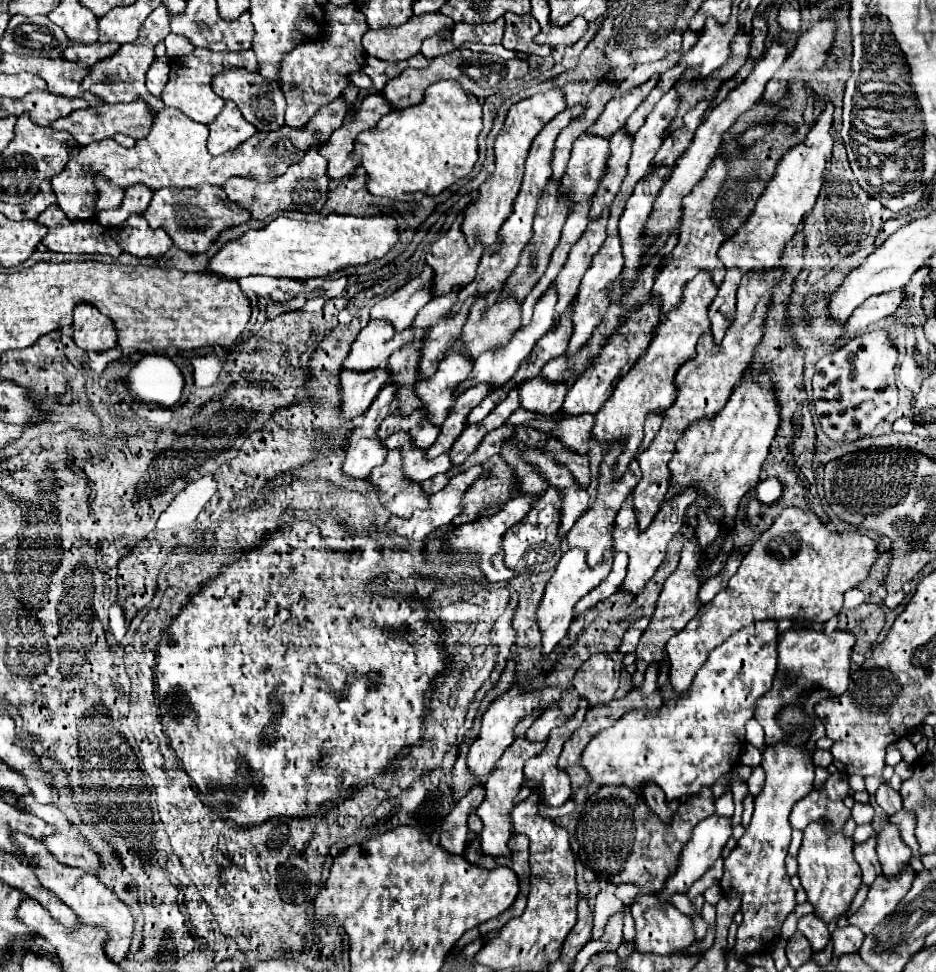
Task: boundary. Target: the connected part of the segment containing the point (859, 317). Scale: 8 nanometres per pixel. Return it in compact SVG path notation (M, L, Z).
M890 291L890 293L882 293L882 295L872 295L860 307L856 307L856 311L850 315L848 325L842 331L842 337L860 335L862 331L868 329L868 325L892 315L900 307L904 297L906 297L904 291Z

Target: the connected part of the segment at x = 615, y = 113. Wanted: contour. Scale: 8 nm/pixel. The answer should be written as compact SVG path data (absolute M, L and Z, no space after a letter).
M636 91L630 93L622 93L620 97L614 97L606 109L602 111L602 115L598 117L598 121L588 129L588 133L592 135L600 135L604 139L610 139L614 131L618 131L626 119L630 117L630 113L640 105L642 97Z

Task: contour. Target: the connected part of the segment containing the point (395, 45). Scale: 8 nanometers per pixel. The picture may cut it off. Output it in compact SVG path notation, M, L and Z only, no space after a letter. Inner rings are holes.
M424 13L418 17L410 17L404 25L386 27L382 31L366 31L362 37L364 51L382 61L404 61L420 53L420 45L424 39L440 33L442 29L450 29L454 25L452 19L438 13Z

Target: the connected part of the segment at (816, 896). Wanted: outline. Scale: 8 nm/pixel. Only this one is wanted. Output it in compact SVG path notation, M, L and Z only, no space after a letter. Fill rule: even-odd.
M810 823L804 829L802 847L798 853L798 875L802 887L806 889L808 903L814 905L816 915L824 923L838 919L848 909L850 901L860 889L860 867L852 855L852 847L854 841L842 831L838 831L836 835L828 835L828 831L824 831L824 823Z

